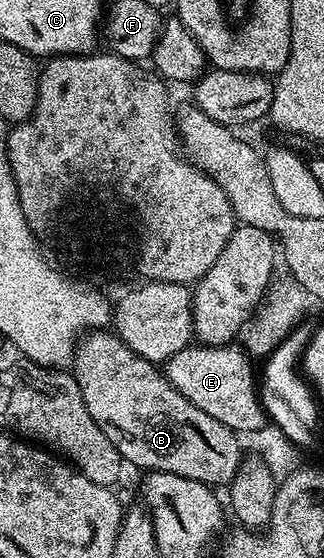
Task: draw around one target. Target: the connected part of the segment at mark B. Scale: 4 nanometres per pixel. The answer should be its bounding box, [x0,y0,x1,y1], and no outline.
[72,330,244,487]

